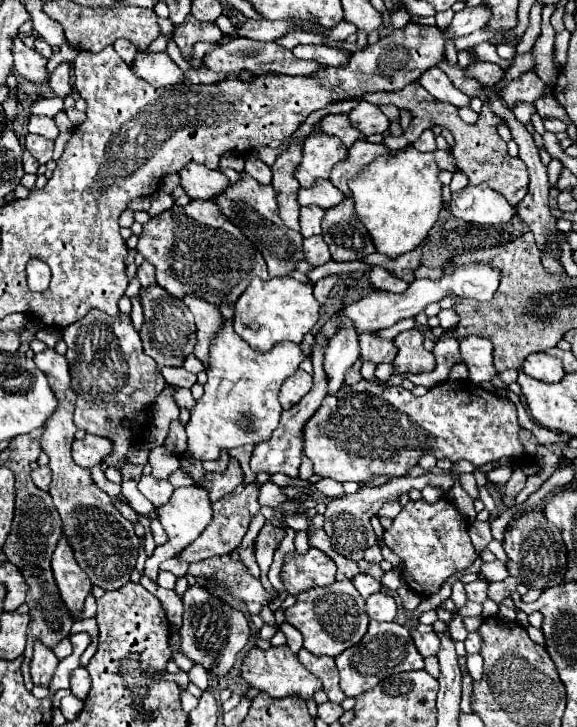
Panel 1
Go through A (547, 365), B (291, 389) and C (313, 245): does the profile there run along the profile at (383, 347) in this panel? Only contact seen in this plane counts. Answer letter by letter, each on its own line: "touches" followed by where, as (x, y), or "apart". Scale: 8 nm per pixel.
A: apart
B: apart
C: apart

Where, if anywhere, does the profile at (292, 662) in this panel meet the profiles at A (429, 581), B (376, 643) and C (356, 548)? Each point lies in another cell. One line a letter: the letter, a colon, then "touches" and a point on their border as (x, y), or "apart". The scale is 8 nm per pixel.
A: apart
B: apart
C: apart

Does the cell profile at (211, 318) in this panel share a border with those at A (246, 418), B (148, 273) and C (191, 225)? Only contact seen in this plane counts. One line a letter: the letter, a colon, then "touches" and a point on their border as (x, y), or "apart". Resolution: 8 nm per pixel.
A: touches (214, 337)
B: apart
C: touches (201, 299)

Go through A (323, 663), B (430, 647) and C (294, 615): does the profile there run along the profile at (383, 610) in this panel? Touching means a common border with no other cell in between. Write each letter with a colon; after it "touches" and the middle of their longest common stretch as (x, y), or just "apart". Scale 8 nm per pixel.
A: apart
B: apart
C: touches (364, 610)

